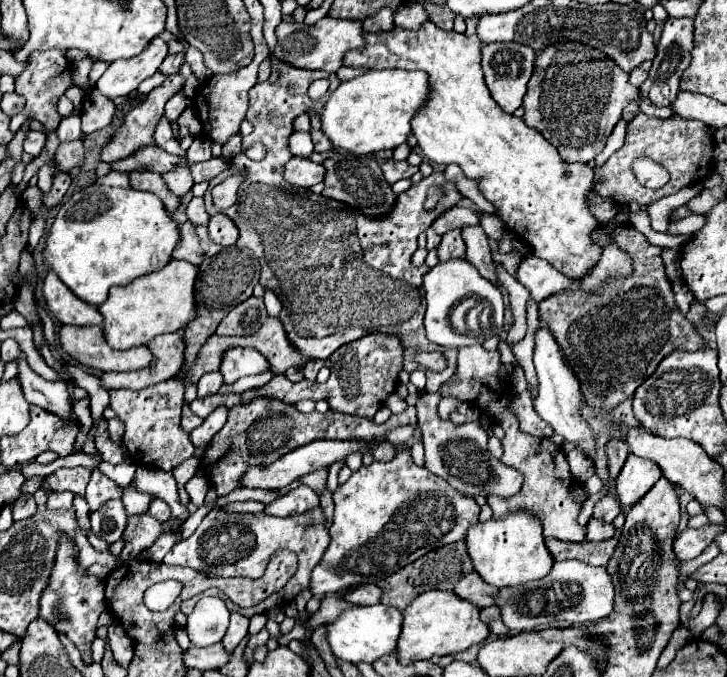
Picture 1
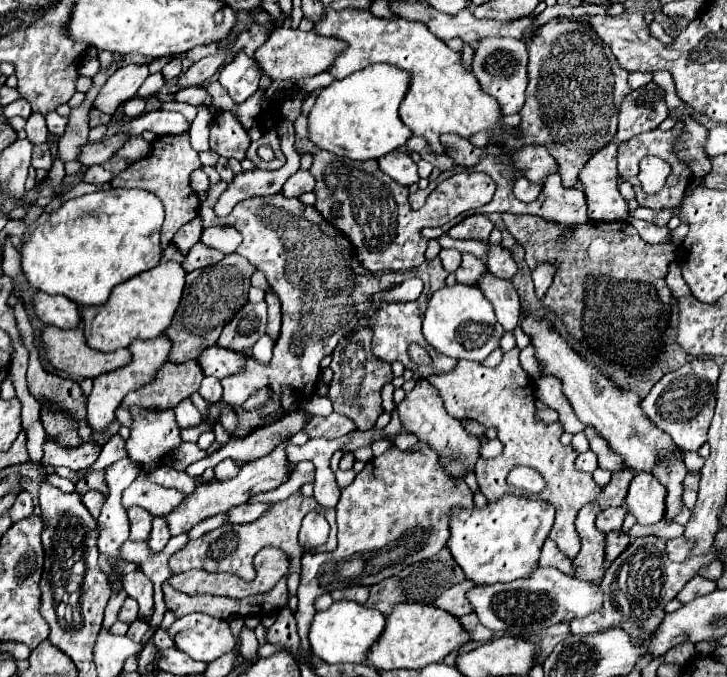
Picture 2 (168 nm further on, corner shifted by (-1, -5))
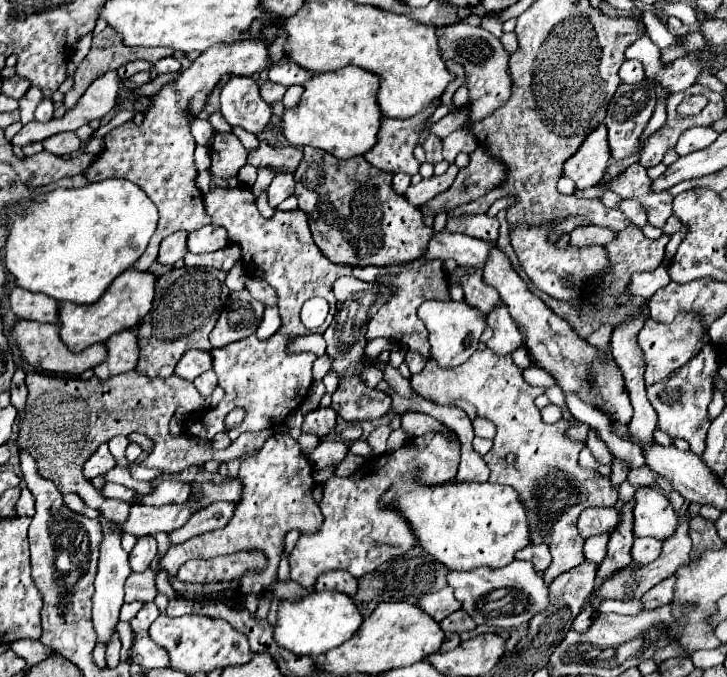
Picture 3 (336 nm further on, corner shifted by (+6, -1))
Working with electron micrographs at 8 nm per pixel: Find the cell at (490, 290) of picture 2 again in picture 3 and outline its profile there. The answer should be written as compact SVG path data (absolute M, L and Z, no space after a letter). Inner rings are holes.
M497 305L487 315L487 325L493 329L493 337L487 341L487 347L497 351L499 355L513 353L519 345L523 345L521 333L517 331L513 319L505 305Z

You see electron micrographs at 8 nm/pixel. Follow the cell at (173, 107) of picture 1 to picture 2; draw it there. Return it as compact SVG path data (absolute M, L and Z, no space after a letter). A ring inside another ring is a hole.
M152 111L152 113L144 113L128 123L124 123L118 133L128 133L130 137L142 135L142 131L154 131L156 135L170 135L170 133L184 133L190 131L190 123L186 121L186 117L182 113L174 113L174 111Z

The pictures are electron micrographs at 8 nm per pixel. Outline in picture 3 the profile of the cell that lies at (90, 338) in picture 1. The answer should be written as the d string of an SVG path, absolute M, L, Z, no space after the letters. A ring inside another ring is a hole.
M19 321L13 327L13 341L17 343L17 347L23 353L23 359L27 363L31 363L33 367L41 369L41 371L49 371L49 373L67 373L67 375L81 375L87 369L95 369L99 363L103 363L107 359L107 347L101 345L93 345L87 347L81 353L73 353L65 347L65 343L61 341L59 335L59 327L57 325L47 325L47 323L37 323L37 321Z

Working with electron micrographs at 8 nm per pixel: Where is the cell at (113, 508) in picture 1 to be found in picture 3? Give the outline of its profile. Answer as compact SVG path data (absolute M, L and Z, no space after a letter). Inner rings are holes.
M119 531L105 533L99 551L101 551L101 557L99 557L99 571L95 577L95 595L93 595L93 627L97 633L97 641L107 645L115 633L117 615L123 605L123 583L125 583L127 575L131 573L131 569L129 569L127 553L121 547L121 533Z

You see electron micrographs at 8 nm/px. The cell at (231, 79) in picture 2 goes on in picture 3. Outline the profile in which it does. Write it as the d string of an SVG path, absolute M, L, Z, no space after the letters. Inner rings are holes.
M231 75L221 89L221 115L229 125L239 125L249 133L259 135L273 111L261 99L253 77Z

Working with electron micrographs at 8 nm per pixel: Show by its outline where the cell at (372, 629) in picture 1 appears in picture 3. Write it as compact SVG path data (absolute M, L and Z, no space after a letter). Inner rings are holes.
M313 591L297 603L291 603L287 599L281 601L275 625L275 639L281 647L289 649L295 655L317 657L349 641L361 627L361 623L363 615L349 595L339 591L323 591L323 593Z

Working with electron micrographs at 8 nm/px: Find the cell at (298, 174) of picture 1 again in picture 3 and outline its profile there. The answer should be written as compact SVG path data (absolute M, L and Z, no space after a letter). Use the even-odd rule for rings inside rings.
M279 173L275 175L275 179L269 185L269 205L275 209L281 201L285 201L287 197L293 195L295 189L295 177L293 173Z

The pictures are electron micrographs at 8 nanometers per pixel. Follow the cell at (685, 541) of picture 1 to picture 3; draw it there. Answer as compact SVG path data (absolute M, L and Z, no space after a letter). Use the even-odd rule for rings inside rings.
M637 537L631 549L631 555L639 565L647 565L661 555L661 547L663 547L663 541L657 537Z

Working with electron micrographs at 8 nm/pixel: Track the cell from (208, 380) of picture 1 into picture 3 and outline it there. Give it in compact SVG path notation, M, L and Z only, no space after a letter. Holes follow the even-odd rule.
M205 371L203 375L199 375L195 381L195 387L197 391L203 395L203 397L209 397L213 393L213 389L217 387L217 375L213 371Z

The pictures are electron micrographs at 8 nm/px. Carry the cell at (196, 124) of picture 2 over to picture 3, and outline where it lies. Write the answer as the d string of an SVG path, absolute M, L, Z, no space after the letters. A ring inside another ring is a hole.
M201 145L195 147L195 165L197 165L199 171L203 171L203 169L207 169L207 167L211 165L209 149L207 149L207 147L201 147Z

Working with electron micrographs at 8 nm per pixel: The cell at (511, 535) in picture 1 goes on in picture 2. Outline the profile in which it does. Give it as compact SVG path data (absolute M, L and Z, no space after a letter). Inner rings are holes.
M504 495L496 503L478 509L456 507L450 519L446 547L462 567L466 579L476 585L492 585L528 577L538 567L540 549L552 529L554 507L548 501L534 501L524 495Z

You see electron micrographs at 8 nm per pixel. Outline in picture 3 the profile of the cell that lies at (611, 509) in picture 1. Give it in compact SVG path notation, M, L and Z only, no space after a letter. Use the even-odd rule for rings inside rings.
M593 507L589 511L583 511L579 517L579 535L583 539L599 533L609 533L619 523L619 511L617 507Z

